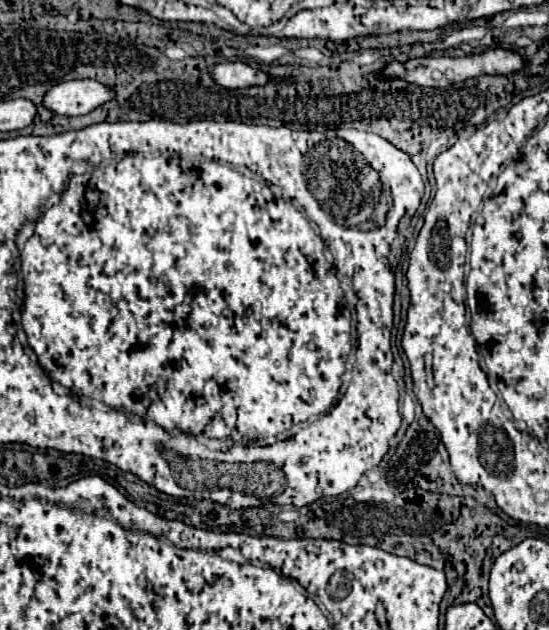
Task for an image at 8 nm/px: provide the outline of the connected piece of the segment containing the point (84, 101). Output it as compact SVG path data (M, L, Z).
M68 80L46 92L44 106L62 116L82 116L112 98L114 90L98 80Z

